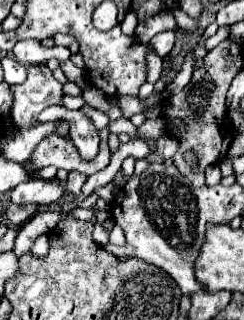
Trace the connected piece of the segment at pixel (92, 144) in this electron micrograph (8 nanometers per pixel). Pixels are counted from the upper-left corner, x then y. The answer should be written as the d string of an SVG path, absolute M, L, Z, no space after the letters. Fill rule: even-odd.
M58 105L43 110L37 116L40 123L58 119L67 119L71 123L73 145L79 149L79 155L85 161L91 161L97 155L97 147L99 147L99 131L91 123L91 119L82 110L63 109Z

